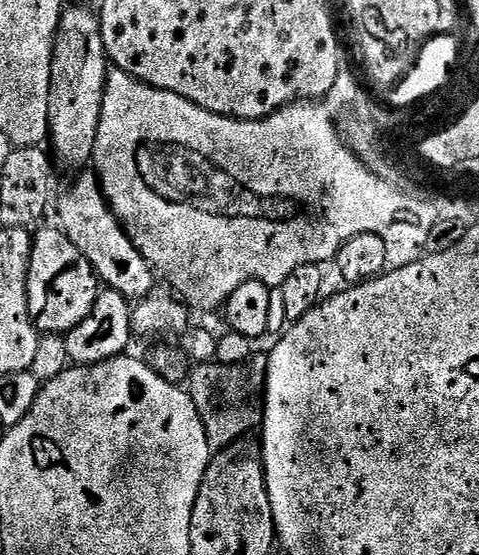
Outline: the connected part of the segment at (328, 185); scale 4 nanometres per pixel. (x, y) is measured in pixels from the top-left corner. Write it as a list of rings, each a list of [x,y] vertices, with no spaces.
[[[116,68],[109,71],[109,79],[105,81],[105,99],[101,109],[99,133],[105,146],[117,146],[117,158],[101,158],[99,170],[105,170],[105,178],[100,181],[101,190],[110,209],[120,219],[130,240],[134,242],[135,248],[161,278],[165,277],[174,286],[172,289],[176,291],[181,301],[194,311],[220,311],[235,292],[235,288],[239,288],[239,284],[244,282],[262,282],[270,288],[280,287],[281,283],[287,280],[287,276],[291,276],[291,272],[295,272],[300,266],[332,263],[340,250],[360,234],[378,234],[382,238],[389,249],[388,265],[394,270],[407,268],[407,264],[415,264],[426,253],[429,243],[425,240],[425,234],[417,234],[417,230],[429,230],[429,210],[421,214],[421,206],[417,206],[417,196],[413,199],[401,198],[401,194],[389,189],[389,183],[384,177],[376,178],[369,166],[357,165],[350,154],[338,145],[333,125],[322,125],[319,120],[309,117],[297,120],[301,122],[288,122],[285,116],[284,113],[278,112],[273,115],[274,119],[271,122],[266,118],[259,122],[224,118],[223,115],[212,114],[199,108],[175,92],[148,86],[146,82],[132,78],[127,72]]]

